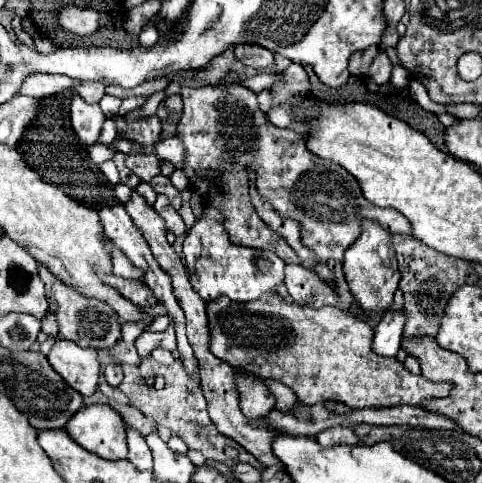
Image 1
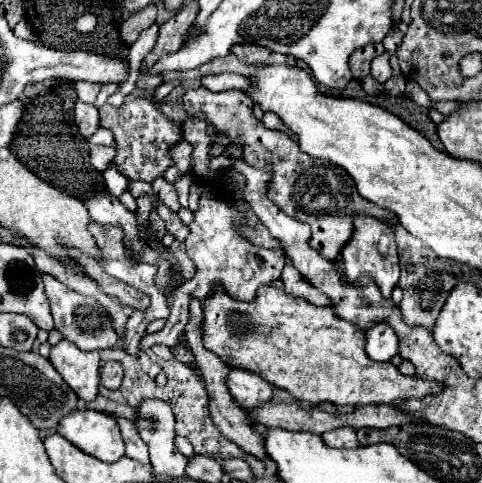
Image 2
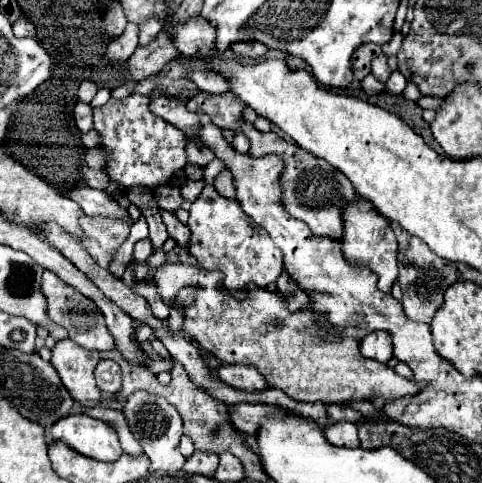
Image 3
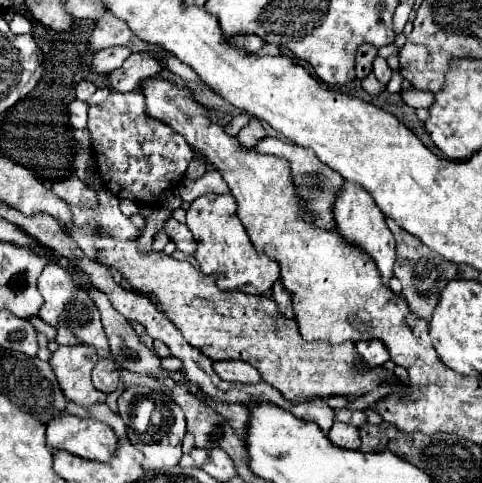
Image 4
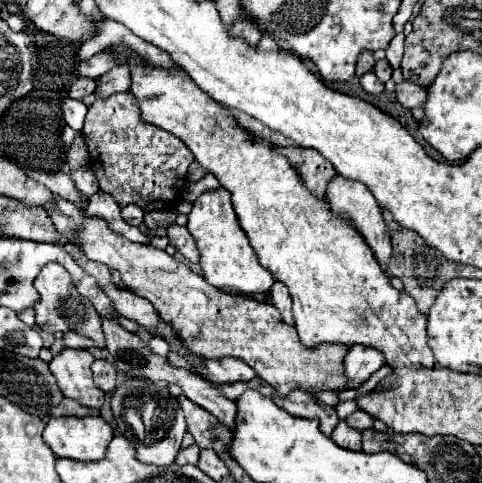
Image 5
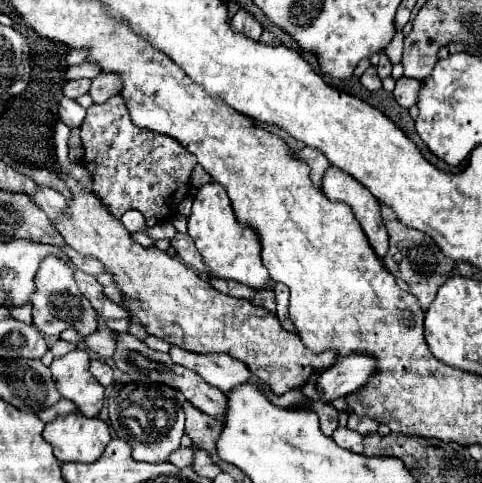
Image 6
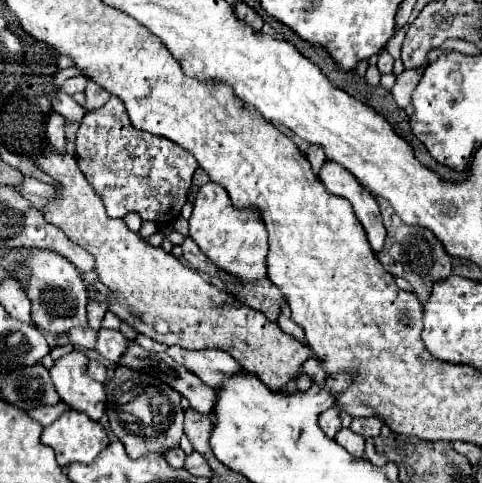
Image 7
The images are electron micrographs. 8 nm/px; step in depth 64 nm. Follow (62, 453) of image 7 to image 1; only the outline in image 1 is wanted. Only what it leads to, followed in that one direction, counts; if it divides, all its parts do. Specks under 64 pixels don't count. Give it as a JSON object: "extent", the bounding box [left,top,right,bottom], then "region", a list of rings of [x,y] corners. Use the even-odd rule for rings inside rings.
{"extent":[64,404,128,460],"region":[[[104,404],[86,406],[64,426],[68,436],[88,452],[104,460],[122,460],[128,456],[122,416]]]}

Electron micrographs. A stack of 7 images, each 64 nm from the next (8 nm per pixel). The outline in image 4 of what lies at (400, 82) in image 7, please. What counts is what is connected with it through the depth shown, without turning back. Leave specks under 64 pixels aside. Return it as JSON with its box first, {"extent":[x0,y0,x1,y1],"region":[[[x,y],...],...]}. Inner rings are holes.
{"extent":[400,88,434,108],"region":[[[416,88],[402,90],[400,96],[402,96],[404,104],[408,104],[412,108],[430,108],[432,102],[434,102],[434,94],[432,92],[420,92]]]}

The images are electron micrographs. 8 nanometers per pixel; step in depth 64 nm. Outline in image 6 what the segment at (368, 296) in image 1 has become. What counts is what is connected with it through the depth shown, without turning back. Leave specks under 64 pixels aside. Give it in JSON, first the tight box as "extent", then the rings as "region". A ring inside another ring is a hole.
{"extent":[322,166,388,258],"region":[[[330,166],[324,174],[322,190],[330,200],[346,202],[352,208],[354,216],[368,236],[370,246],[374,248],[378,258],[382,258],[388,250],[388,234],[380,218],[380,204],[370,194],[370,190],[336,166]]]}

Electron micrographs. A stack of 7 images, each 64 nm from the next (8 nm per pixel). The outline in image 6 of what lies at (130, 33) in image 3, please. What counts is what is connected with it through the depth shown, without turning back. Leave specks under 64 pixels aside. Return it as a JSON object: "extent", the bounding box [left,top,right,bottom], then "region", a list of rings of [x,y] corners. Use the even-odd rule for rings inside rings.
{"extent":[64,62,100,80],"region":[[[84,62],[84,64],[80,64],[80,66],[72,66],[72,68],[68,68],[66,70],[66,74],[64,74],[64,80],[76,80],[76,78],[94,78],[94,76],[98,76],[100,74],[100,70],[96,68],[96,64],[90,64],[90,62]]]}

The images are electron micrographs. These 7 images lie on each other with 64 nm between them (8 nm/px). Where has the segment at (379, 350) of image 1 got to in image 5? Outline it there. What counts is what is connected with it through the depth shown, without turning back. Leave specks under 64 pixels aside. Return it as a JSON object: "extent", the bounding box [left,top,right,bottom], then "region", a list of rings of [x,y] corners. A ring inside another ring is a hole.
{"extent":[340,346,384,390],"region":[[[352,346],[344,358],[344,370],[346,370],[346,384],[340,390],[356,390],[360,388],[376,370],[380,370],[384,364],[384,356],[378,350],[372,350],[368,346]]]}

